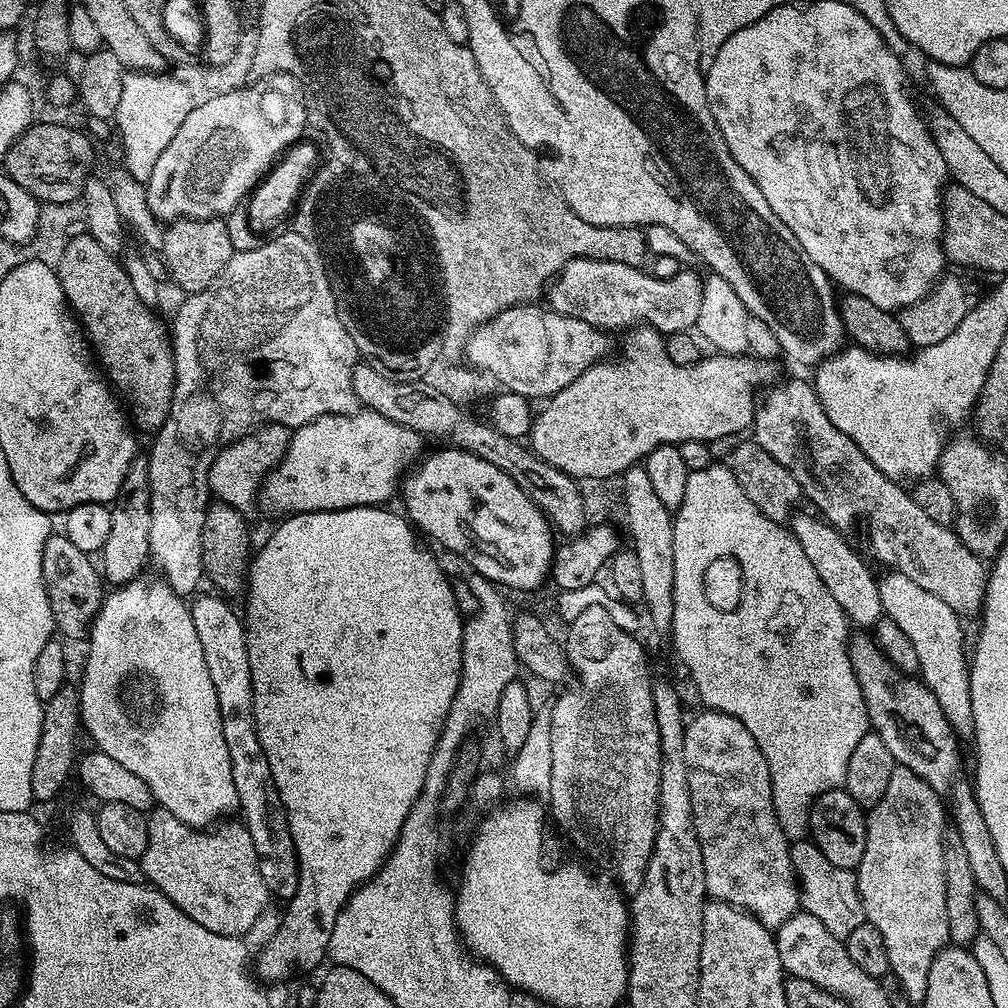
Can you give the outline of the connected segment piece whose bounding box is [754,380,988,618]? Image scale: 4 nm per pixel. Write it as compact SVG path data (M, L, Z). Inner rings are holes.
M788 380L785 384L780 384L777 388L772 388L768 393L763 393L762 399L759 401L756 410L756 419L754 421L755 443L762 446L762 450L766 450L766 454L770 454L770 458L774 458L774 462L782 462L782 466L786 466L786 470L790 470L790 474L794 474L794 478L800 484L800 491L805 497L808 496L816 503L815 511L819 513L823 519L827 520L833 528L837 530L848 530L848 527L856 520L859 512L864 512L864 516L868 519L868 548L885 564L885 569L895 570L906 574L906 578L910 578L910 582L918 582L918 586L922 586L922 590L930 590L930 594L934 594L937 598L942 598L942 602L946 602L946 606L950 606L950 610L954 610L957 616L967 618L971 612L979 613L984 607L984 591L988 585L988 572L986 564L979 556L975 556L961 542L959 536L947 524L939 524L934 522L934 518L930 518L930 514L926 514L926 510L922 510L922 506L918 506L918 502L912 500L912 493L906 487L901 486L897 481L891 480L886 474L882 474L882 470L878 470L878 466L874 466L874 462L870 462L870 458L866 458L866 454L862 454L862 450L858 450L858 446L850 438L846 438L846 434L842 434L842 430L838 430L838 426L834 426L834 422L830 422L830 418L826 418L826 410L822 410L822 402L818 398L815 387L811 383L808 384L804 380Z

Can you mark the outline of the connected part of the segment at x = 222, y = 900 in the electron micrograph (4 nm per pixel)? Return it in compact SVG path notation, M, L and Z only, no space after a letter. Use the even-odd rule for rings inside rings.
M159 806L153 807L146 819L146 850L139 859L145 881L157 892L170 898L170 902L174 902L182 914L194 918L198 926L206 926L206 930L214 930L214 934L247 937L247 932L259 922L264 907L270 903L266 882L262 882L262 870L258 870L258 854L254 850L248 827L239 819L224 818L215 826L191 828L186 822L174 818L170 810Z

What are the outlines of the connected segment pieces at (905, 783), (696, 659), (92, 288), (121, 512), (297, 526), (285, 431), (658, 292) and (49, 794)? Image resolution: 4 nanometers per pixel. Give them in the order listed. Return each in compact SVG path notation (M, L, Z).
M896 766L886 792L867 813L866 854L862 854L862 862L854 869L864 919L878 930L878 934L882 934L891 975L900 979L905 998L916 1006L923 1005L926 998L926 982L930 978L934 958L949 943L944 873L944 803L925 780L914 774L914 770Z
M712 464L709 468L698 469L697 472L696 469L689 471L685 497L680 507L675 509L672 525L674 526L674 618L670 639L676 647L676 656L684 663L685 670L692 675L692 684L696 687L701 702L704 703L701 705L705 709L725 712L738 718L738 722L742 722L742 726L750 730L770 770L772 801L778 822L785 836L803 837L808 832L808 811L812 808L812 804L822 793L843 785L847 763L850 762L850 756L862 738L860 732L866 735L870 731L864 695L858 686L858 678L848 657L850 621L844 615L842 606L834 602L830 590L826 590L822 578L818 578L818 570L814 570L810 558L806 558L795 536L781 521L766 518L766 514L762 514L758 506L754 506L754 502L746 498L746 490L738 486L738 478L734 478L731 467L724 465L723 468L720 464Z
M89 234L76 236L73 240L71 237L64 244L54 267L64 296L68 299L68 306L78 317L103 375L110 381L111 387L122 397L123 403L130 413L131 423L137 429L140 427L142 431L149 432L149 434L159 432L172 412L172 399L176 385L172 338L166 324L163 324L155 316L157 313L148 308L135 294L123 263L115 255L107 253Z
M137 454L122 478L118 494L110 501L110 534L98 553L98 571L108 586L129 584L137 579L149 563L150 538L150 476L147 455Z
M361 506L333 512L297 512L289 515L281 519L284 521L273 530L272 537L257 552L255 549L248 566L248 605L242 608L242 619L250 660L254 726L258 742L262 744L262 750L266 754L266 762L270 762L274 786L278 786L278 794L286 810L288 829L292 835L300 871L298 890L287 901L285 908L288 909L284 912L284 921L265 942L264 949L257 956L255 953L254 972L261 981L288 980L299 972L312 972L320 963L325 963L330 934L345 902L361 884L376 875L384 865L384 859L396 847L402 822L406 822L406 814L410 814L410 806L414 806L422 790L430 758L434 754L440 732L444 729L444 720L448 717L452 699L460 685L464 620L460 616L459 606L456 605L452 584L444 577L444 572L440 569L439 562L432 557L431 550L420 545L421 537L417 529L399 511L387 512L386 509L384 506Z
M265 424L222 449L208 471L211 495L219 503L229 504L241 510L248 510L252 503L255 505L265 475L271 472L286 454L289 439L290 429L286 426Z
M571 260L547 285L547 307L563 316L582 318L582 322L590 322L590 326L601 330L647 326L661 334L692 332L702 311L702 276L681 270L672 278L660 278L642 269L609 260Z
M66 682L54 697L45 701L42 730L39 734L38 749L34 756L33 769L30 776L31 794L37 802L48 802L54 799L63 788L70 772L74 770L76 757L76 732L80 730L79 689Z

